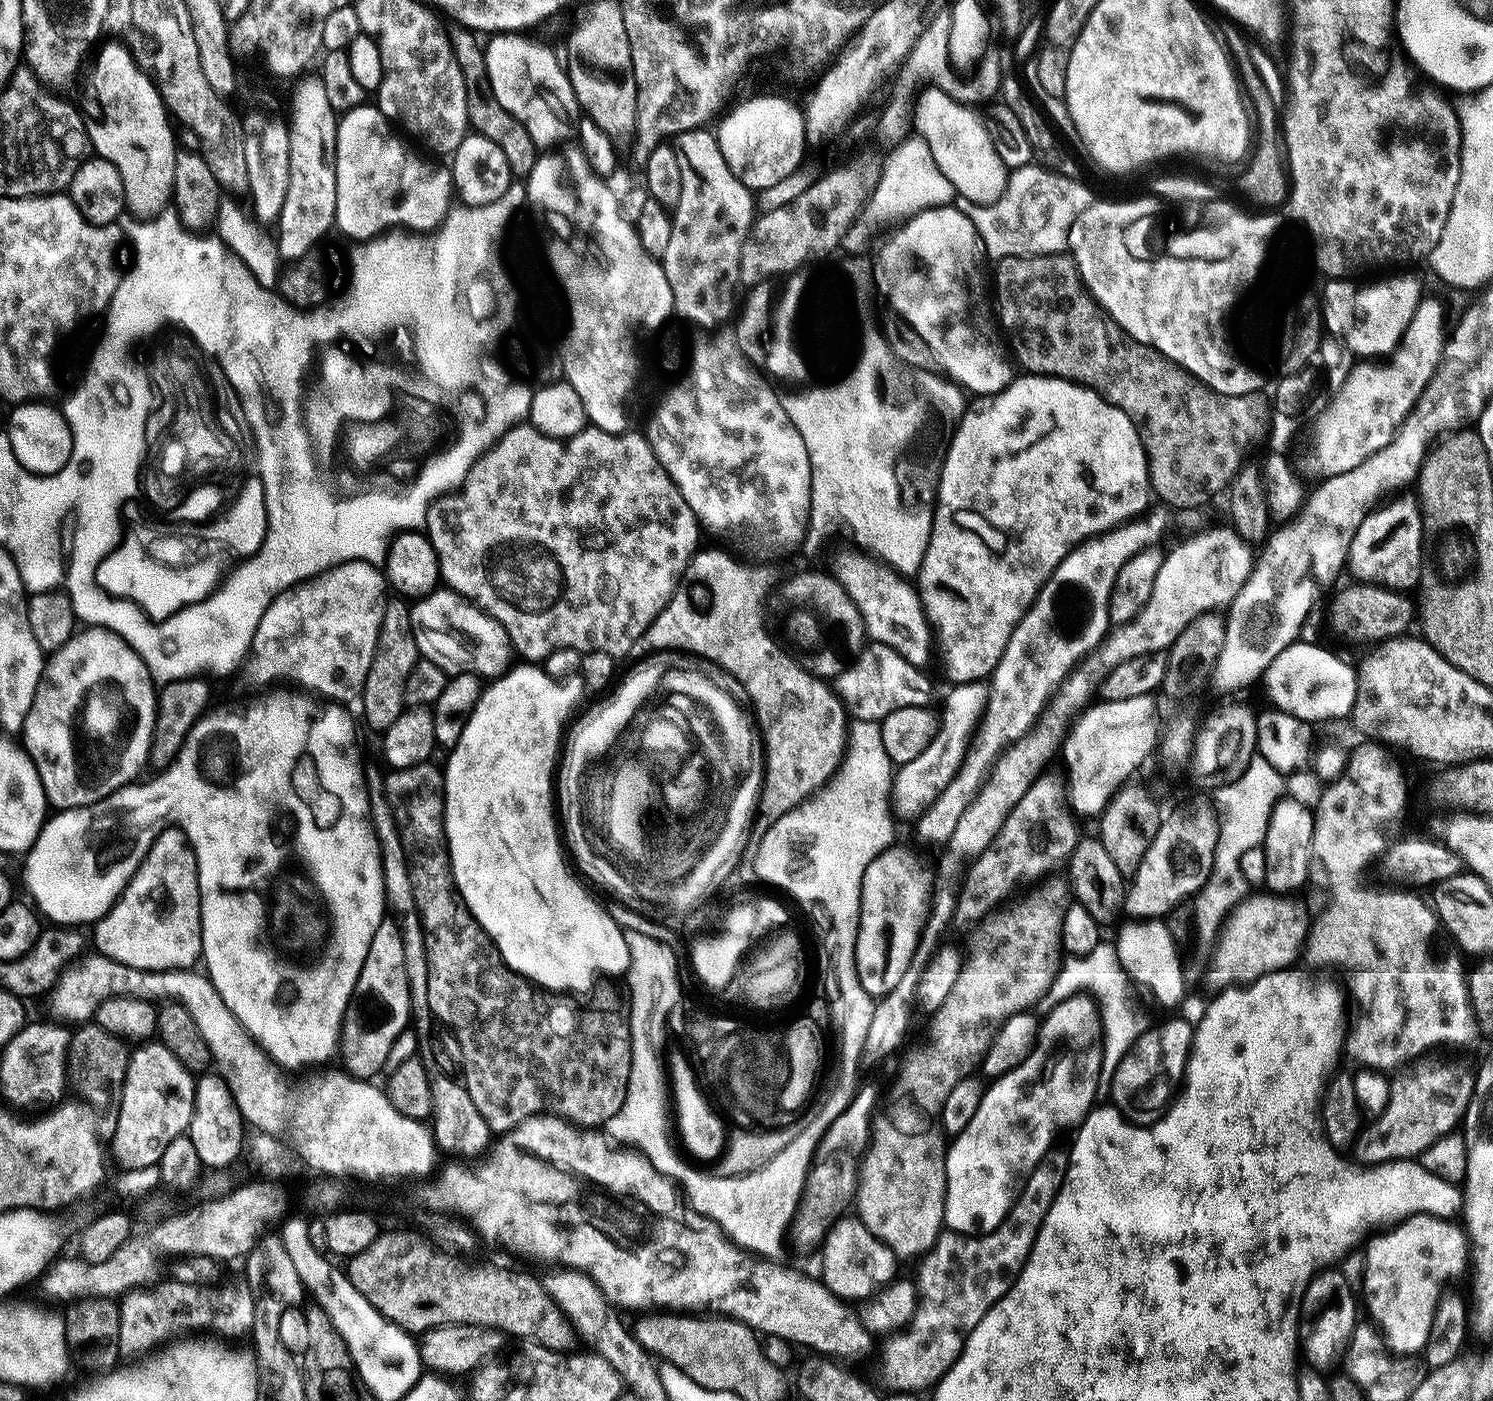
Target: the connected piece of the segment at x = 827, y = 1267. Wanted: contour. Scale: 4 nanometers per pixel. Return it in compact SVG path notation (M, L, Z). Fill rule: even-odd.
M859 1218L844 1219L837 1219L824 1238L822 1245L824 1273L822 1273L822 1279L824 1285L841 1300L860 1302L897 1279L898 1257L892 1253L890 1246L886 1246L877 1236L870 1234L870 1230L866 1230L866 1226Z

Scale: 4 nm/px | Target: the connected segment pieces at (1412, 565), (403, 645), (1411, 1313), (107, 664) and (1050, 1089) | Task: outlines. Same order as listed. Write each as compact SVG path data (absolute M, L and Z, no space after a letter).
M1415 495L1399 496L1392 498L1397 500L1389 499L1373 508L1362 526L1358 526L1354 542L1350 542L1346 568L1349 573L1352 571L1356 575L1353 577L1359 583L1397 590L1412 590L1419 585L1420 574L1426 563L1423 518Z
M392 598L384 608L382 626L378 630L378 642L374 650L374 662L364 683L364 720L376 734L383 734L390 726L394 726L394 722L398 722L398 718L404 713L406 678L410 678L410 670L414 670L417 660L422 656L417 629L416 632L412 629L412 616L403 603L407 604L403 599Z
M1400 1222L1391 1230L1377 1231L1367 1241L1368 1249L1363 1249L1362 1252L1364 1257L1362 1304L1363 1307L1364 1304L1368 1307L1367 1319L1380 1329L1380 1335L1383 1336L1388 1351L1400 1358L1415 1357L1417 1355L1415 1352L1425 1351L1428 1348L1436 1308L1445 1291L1444 1283L1455 1274L1456 1264L1467 1265L1470 1260L1470 1245L1463 1231L1456 1232L1452 1236L1450 1225L1430 1223L1434 1222Z
M77 630L72 633L70 639L61 648L47 657L40 673L40 681L38 682L38 690L34 694L34 702L24 719L22 729L24 744L22 743L22 748L34 762L34 766L38 770L38 778L42 778L42 786L48 803L53 809L81 808L87 804L93 804L102 798L106 798L111 792L123 788L124 785L133 783L139 777L136 775L148 764L148 751L150 750L150 742L156 725L157 695L158 685L153 680L144 659L134 649L129 648L123 640L113 636L107 630Z
M1087 994L1071 996L1066 998L1066 1002L1062 1002L1058 1006L1054 1006L1052 1011L1047 1013L1040 1020L1040 1032L1036 1036L1036 1045L1032 1047L1032 1052L1018 1066L1014 1066L1014 1070L1010 1070L1006 1074L995 1077L985 1087L984 1097L978 1106L978 1110L974 1110L974 1118L970 1118L970 1122L966 1122L966 1130L962 1130L962 1134L958 1134L951 1141L952 1145L947 1145L946 1155L944 1158L944 1169L946 1170L946 1202L944 1203L944 1222L945 1225L953 1232L963 1232L965 1234L983 1234L993 1232L1003 1220L1008 1216L1008 1211L1012 1209L1012 1203L1016 1201L1017 1195L1028 1176L1038 1166L1040 1159L1048 1153L1048 1149L1053 1147L1056 1135L1068 1127L1069 1130L1075 1129L1084 1123L1084 1117L1092 1111L1097 1103L1096 1091L1100 1085L1100 1067L1102 1066L1102 1058L1104 1057L1104 1027L1100 1021L1100 1010L1096 1006L1095 1000Z

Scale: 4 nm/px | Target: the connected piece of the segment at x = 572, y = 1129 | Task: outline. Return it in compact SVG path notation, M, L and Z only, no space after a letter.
M551 1114L533 1117L532 1126L535 1146L533 1149L538 1152L551 1150L554 1154L562 1154L561 1163L571 1169L577 1177L585 1181L593 1180L588 1182L612 1194L633 1192L637 1202L645 1204L652 1211L649 1213L656 1218L676 1218L681 1215L679 1212L686 1208L685 1197L661 1169L654 1167L635 1147L616 1143L604 1130L585 1130L562 1116Z

